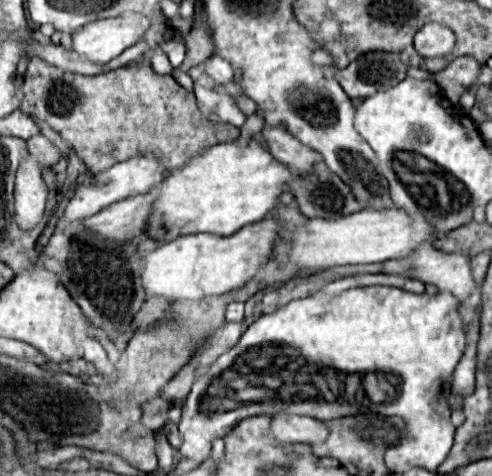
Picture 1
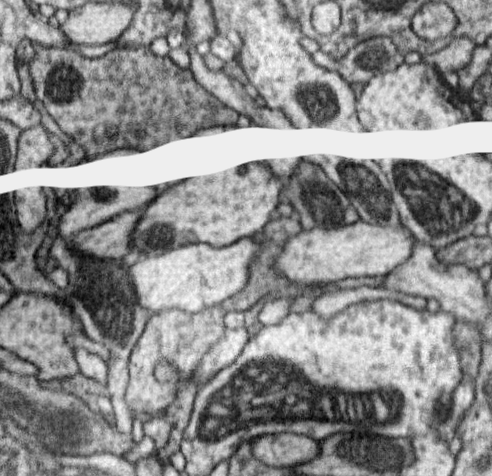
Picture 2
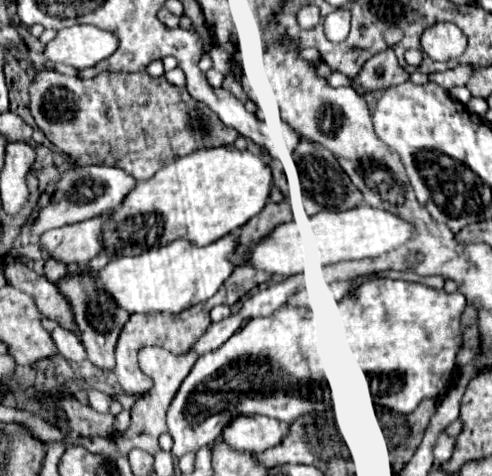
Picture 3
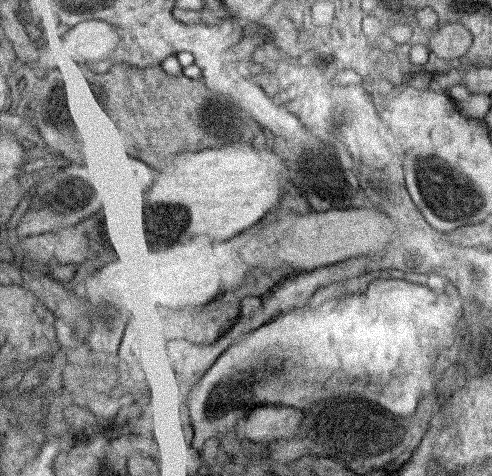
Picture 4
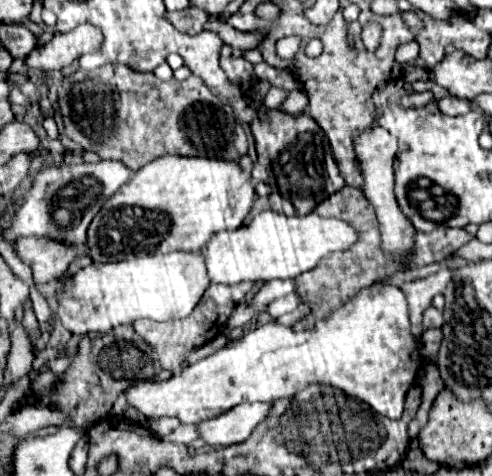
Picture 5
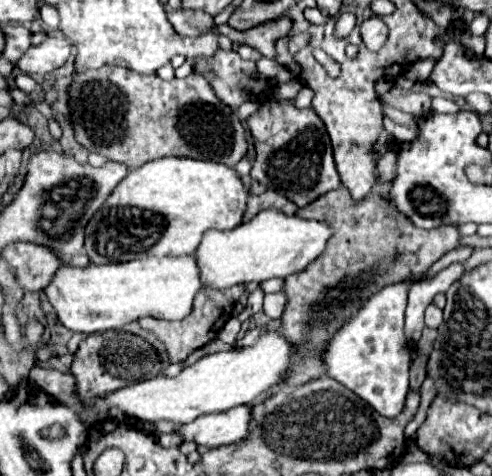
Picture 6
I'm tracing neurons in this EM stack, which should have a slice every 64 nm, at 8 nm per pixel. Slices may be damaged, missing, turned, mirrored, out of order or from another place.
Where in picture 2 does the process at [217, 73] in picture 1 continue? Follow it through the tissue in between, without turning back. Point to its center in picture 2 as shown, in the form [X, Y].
[222, 49]

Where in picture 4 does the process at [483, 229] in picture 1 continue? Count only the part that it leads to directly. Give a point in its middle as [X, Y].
[470, 236]

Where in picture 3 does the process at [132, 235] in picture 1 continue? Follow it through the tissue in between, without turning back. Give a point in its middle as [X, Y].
[78, 244]

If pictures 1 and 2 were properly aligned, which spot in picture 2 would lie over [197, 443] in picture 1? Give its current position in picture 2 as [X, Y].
[199, 465]

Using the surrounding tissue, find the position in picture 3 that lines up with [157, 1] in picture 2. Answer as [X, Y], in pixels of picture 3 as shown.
[153, 22]

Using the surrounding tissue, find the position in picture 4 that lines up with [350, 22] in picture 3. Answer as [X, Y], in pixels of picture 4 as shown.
[361, 19]

